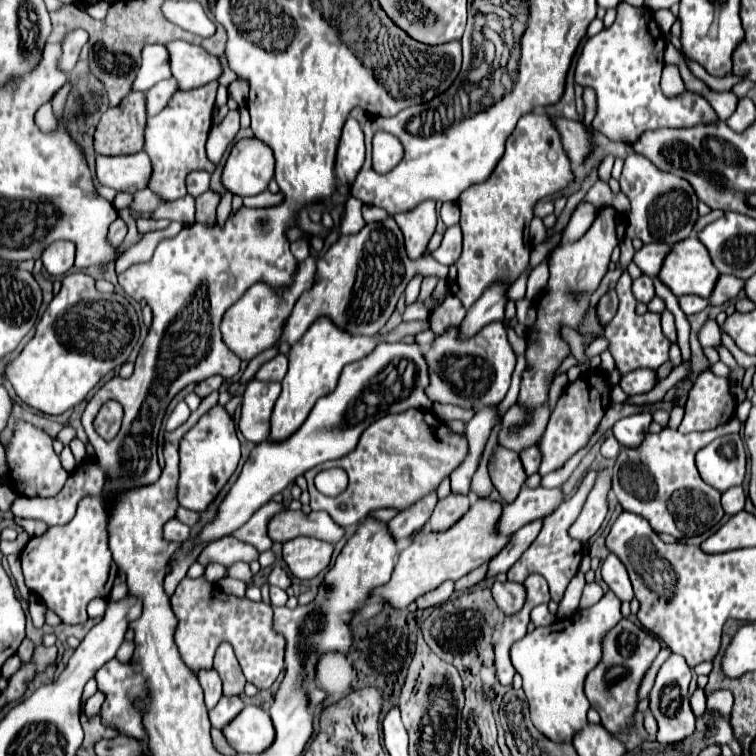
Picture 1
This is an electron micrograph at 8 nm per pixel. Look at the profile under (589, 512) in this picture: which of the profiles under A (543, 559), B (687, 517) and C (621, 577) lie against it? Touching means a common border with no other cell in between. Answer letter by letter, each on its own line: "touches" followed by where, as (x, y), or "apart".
A: touches (580, 512)
B: touches (611, 481)
C: apart

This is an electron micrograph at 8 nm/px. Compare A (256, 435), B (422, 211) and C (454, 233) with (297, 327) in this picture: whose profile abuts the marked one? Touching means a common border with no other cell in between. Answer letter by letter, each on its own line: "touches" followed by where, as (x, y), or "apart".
A: apart
B: touches (403, 240)
C: touches (439, 261)

